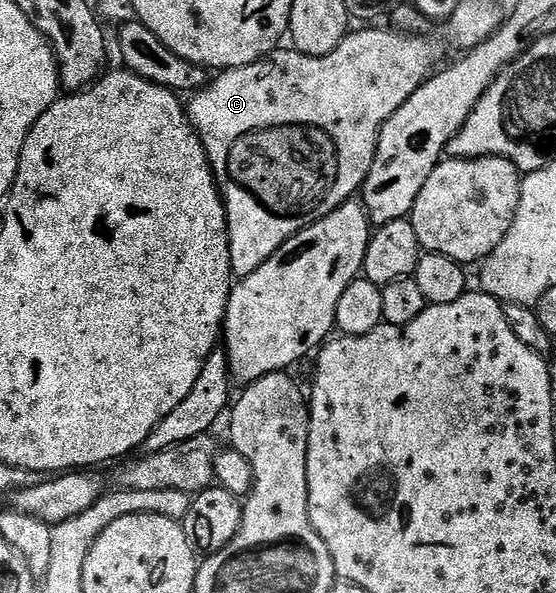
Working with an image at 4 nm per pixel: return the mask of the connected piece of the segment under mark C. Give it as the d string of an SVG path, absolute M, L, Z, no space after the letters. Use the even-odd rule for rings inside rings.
M362 26L359 27L362 28L359 32L357 30L347 32L344 42L340 42L340 46L336 46L336 50L332 50L332 54L309 56L293 50L287 50L287 52L275 50L248 66L219 71L215 75L218 76L215 80L213 77L206 87L189 97L190 124L196 130L200 142L208 154L210 169L214 172L214 181L218 183L218 192L226 207L230 257L235 277L247 276L260 266L264 266L264 262L268 258L272 258L272 254L276 254L276 250L280 250L280 246L284 246L284 242L288 242L288 238L292 238L309 224L314 224L320 218L332 214L332 210L336 210L340 205L346 203L361 189L362 183L368 178L368 170L372 170L372 162L378 145L378 131L382 129L382 123L388 118L392 118L392 114L396 114L396 110L400 110L400 106L404 106L404 102L408 102L408 98L412 98L412 94L416 94L419 86L425 80L430 79L435 71L434 48L428 41L417 40L414 36L405 36L402 32L393 32L390 28L374 27L378 26Z

